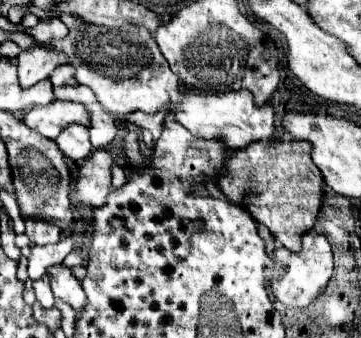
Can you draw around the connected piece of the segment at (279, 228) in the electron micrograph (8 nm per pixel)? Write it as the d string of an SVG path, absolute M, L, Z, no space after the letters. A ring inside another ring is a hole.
M253 142L233 152L217 182L231 202L249 204L251 216L265 224L291 252L301 250L301 236L313 230L321 212L325 180L311 160L309 142ZM247 192L249 196L243 202Z

